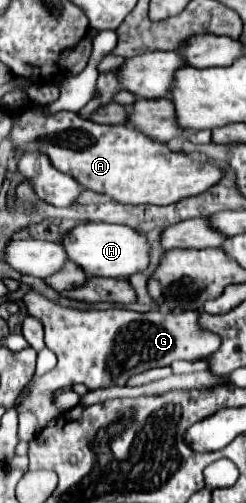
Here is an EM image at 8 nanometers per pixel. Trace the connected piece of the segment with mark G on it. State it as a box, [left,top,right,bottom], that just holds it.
[18,289,220,419]

